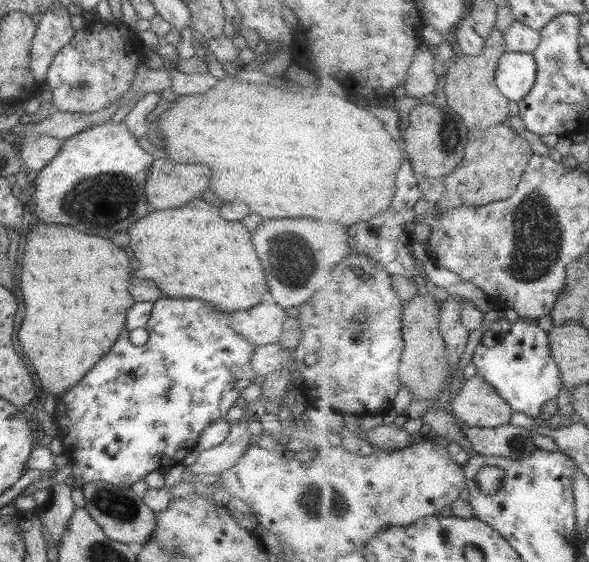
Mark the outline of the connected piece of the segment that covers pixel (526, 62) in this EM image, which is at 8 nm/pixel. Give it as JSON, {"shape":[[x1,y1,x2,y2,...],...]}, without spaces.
{"shape":[[506,52,496,70,499,90,512,101,519,102,531,92,538,77,534,53]]}

